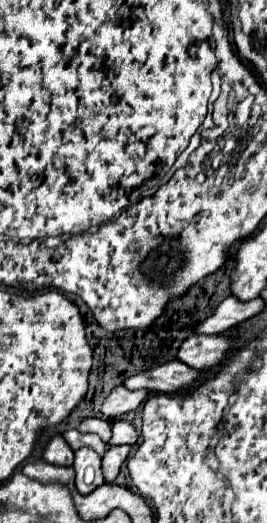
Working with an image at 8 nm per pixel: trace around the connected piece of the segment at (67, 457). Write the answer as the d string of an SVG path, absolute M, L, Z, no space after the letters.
M54 436L46 450L44 450L44 460L48 464L60 464L60 466L72 466L74 462L74 452L72 448L66 444L66 440L62 436Z

